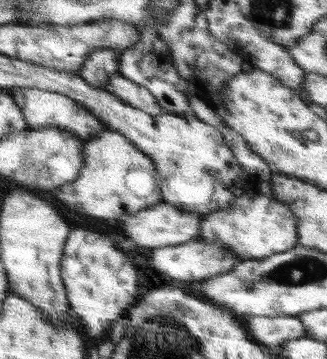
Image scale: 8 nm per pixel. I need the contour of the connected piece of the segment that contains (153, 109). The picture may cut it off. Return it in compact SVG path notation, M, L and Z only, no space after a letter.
M119 71L109 77L107 92L150 115L157 116L164 112L155 97L145 87L126 79Z

